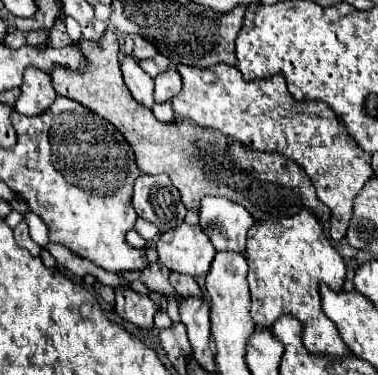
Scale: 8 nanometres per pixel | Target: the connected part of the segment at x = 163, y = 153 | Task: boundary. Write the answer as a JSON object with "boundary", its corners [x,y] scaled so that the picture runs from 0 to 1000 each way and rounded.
{"boundary":[[[286,83],[270,109],[228,109],[217,104],[212,115],[217,141],[233,157],[233,173],[222,189],[180,189],[169,179],[148,179],[138,189],[138,221],[143,221],[143,243],[164,259],[196,264],[206,275],[217,275],[222,285],[233,285],[238,296],[249,296],[254,307],[270,307],[275,317],[286,317],[323,360],[328,371],[344,381],[344,392],[360,408],[360,435],[370,445],[376,461],[386,467],[423,467],[439,461],[460,499],[476,509],[481,541],[492,547],[492,557],[508,557],[513,568],[524,568],[524,547],[534,536],[534,525],[545,520],[593,520],[614,536],[640,541],[661,573],[677,589],[709,589],[709,584],[735,584],[735,579],[767,579],[794,568],[799,557],[820,557],[831,568],[857,568],[857,589],[868,595],[873,584],[873,557],[836,525],[836,504],[820,488],[815,467],[767,424],[735,413],[735,408],[688,408],[688,403],[667,403],[651,387],[640,387],[635,376],[614,376],[608,365],[566,349],[566,344],[545,344],[545,339],[524,339],[508,333],[508,323],[481,323],[466,317],[466,328],[423,328],[397,291],[386,291],[381,280],[365,280],[349,259],[344,243],[328,227],[323,211],[323,189],[317,189],[317,163],[312,163],[312,141],[317,141],[317,120],[312,104],[296,83]]]}

